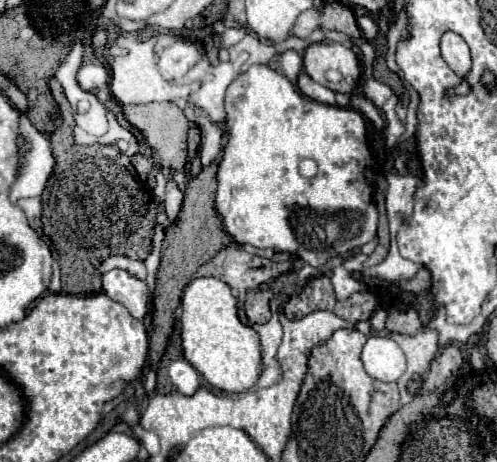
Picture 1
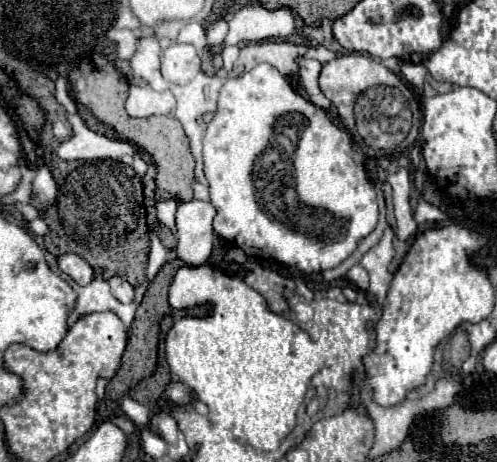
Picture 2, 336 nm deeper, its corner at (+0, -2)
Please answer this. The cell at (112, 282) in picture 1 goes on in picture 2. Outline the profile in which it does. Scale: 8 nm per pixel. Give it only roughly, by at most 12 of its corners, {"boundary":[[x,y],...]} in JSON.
{"boundary":[[78,254],[58,256],[58,268],[80,286],[92,280],[92,266]]}

